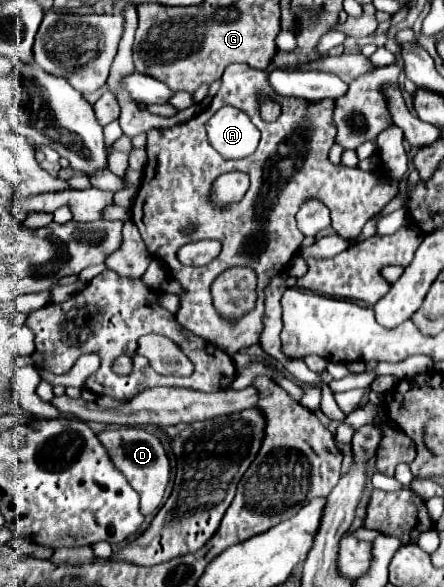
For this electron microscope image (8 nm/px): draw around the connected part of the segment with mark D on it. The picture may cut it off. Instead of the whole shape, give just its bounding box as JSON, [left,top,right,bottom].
[97,426,171,516]

